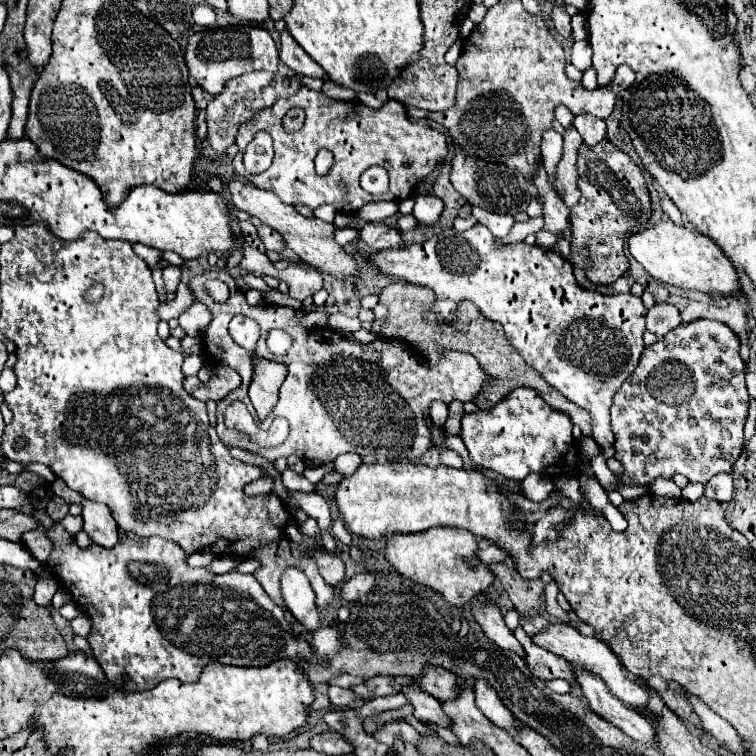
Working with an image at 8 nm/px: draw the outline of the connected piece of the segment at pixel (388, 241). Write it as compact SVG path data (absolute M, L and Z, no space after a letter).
M367 222L359 230L359 238L371 248L371 250L385 250L385 248L403 248L405 242L399 234L399 230L381 224L381 222Z

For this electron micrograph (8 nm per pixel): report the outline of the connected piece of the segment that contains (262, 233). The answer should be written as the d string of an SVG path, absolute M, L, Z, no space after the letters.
M259 226L257 232L259 232L259 238L263 240L267 250L273 250L273 252L283 252L285 250L285 240L281 240L281 234L277 230L273 230L269 226Z

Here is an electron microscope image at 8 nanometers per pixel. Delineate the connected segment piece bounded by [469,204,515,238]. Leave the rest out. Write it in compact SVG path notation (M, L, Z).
M469 204L469 208L471 208L471 216L473 216L479 224L487 226L487 228L493 232L495 238L505 238L505 236L509 234L511 226L515 224L513 216L509 216L509 214L493 214L493 212L481 210L481 208L473 206L473 204Z

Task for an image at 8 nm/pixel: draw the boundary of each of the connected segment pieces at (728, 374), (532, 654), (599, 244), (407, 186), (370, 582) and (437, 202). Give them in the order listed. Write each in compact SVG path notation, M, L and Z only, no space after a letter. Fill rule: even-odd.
M695 320L691 324L677 326L675 330L671 330L663 338L663 342L659 340L657 344L643 350L639 366L635 368L635 372L623 382L623 386L613 396L611 422L613 422L613 432L615 432L615 458L625 466L625 474L619 476L619 480L623 484L645 486L645 484L651 484L659 476L661 478L671 478L675 472L679 472L679 474L687 476L689 482L707 484L715 474L731 472L737 458L741 456L741 450L743 450L743 426L745 426L745 420L747 420L747 410L749 410L749 394L747 394L747 388L745 388L745 362L739 356L739 338L737 338L737 334L729 326L725 326L723 322L717 322L717 320Z
M519 626L515 630L517 634L517 640L521 642L523 650L525 650L525 662L527 662L527 668L531 670L533 676L541 678L541 680L553 680L553 678L567 678L573 686L573 690L577 688L577 682L575 682L575 674L569 666L567 660L561 660L559 656L547 652L545 648L539 648L537 644L531 642L531 638L527 636L527 632Z
M609 140L599 142L589 148L581 144L577 160L581 190L579 204L571 208L571 248L589 248L593 256L593 268L589 268L587 278L593 284L613 284L617 278L629 272L627 256L623 254L623 242L629 232L637 230L639 224L645 224L651 218L651 198L647 182L641 174L641 168L615 144Z
M303 86L297 94L289 98L277 100L271 108L265 108L253 120L245 122L239 128L237 146L239 146L239 154L235 156L233 166L237 174L241 174L253 186L261 190L271 190L273 194L279 196L279 200L283 200L289 206L305 204L313 210L321 204L331 204L335 206L337 212L345 212L345 214L357 212L361 206L369 202L377 202L377 200L401 202L413 196L417 184L423 178L427 178L437 168L437 164L443 162L447 156L445 136L439 130L411 122L411 118L405 112L405 106L401 106L399 102L389 100L383 108L373 110L363 104L357 104L357 100L353 102L331 100L323 96L323 92L313 92L307 86ZM293 106L303 108L307 112L307 118L301 130L285 132L285 128L281 126L281 118ZM259 130L267 130L273 136L275 158L271 168L265 170L263 174L249 174L243 166L243 154L247 144L255 138ZM321 148L331 150L335 156L335 166L327 176L319 176L313 168L313 160ZM369 166L383 166L389 172L391 186L387 194L373 196L359 186L359 176ZM341 182L347 186L345 194L339 190Z
M357 574L343 582L343 586L339 588L339 598L345 602L353 602L359 596L365 596L373 586L375 586L373 574Z
M429 194L429 196L417 196L415 198L415 208L413 216L421 226L433 226L439 222L443 212L443 202L441 198Z

